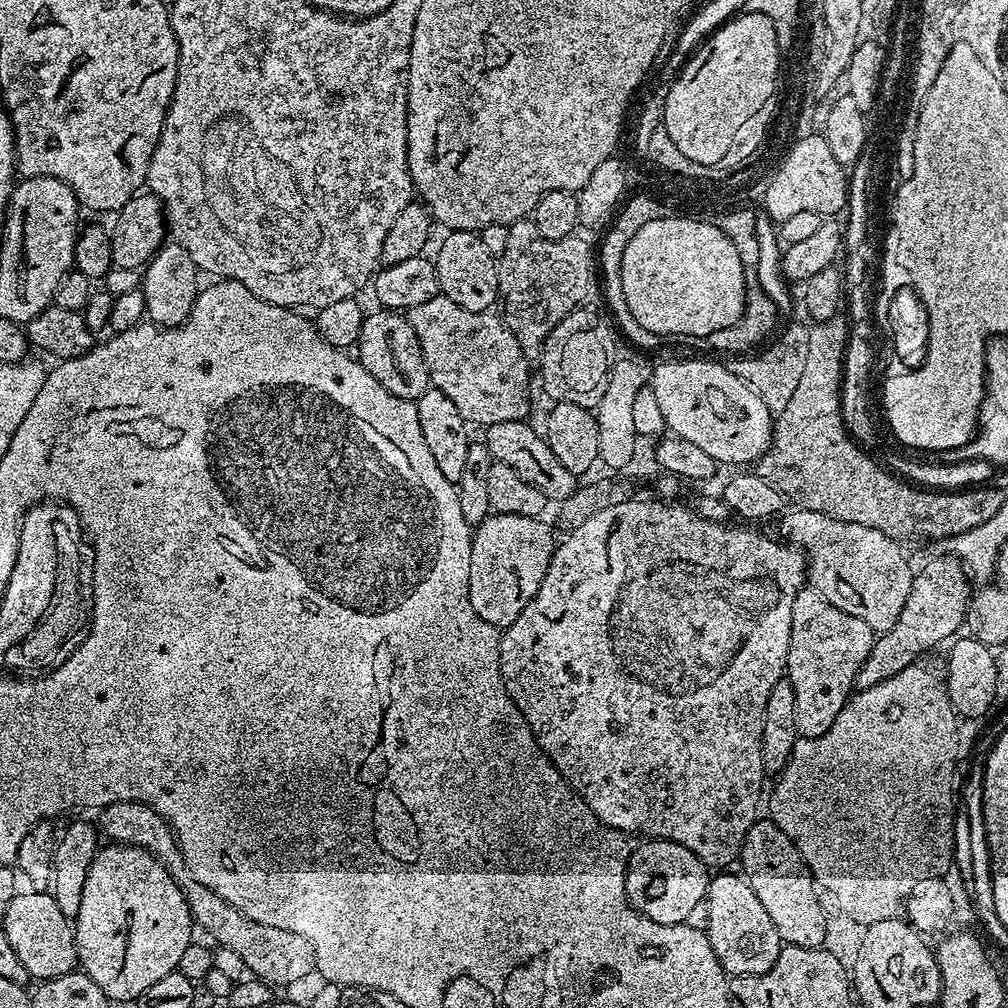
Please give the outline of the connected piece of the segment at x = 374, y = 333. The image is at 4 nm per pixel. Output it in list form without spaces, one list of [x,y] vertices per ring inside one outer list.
[[[396,310],[369,311],[362,322],[362,334],[358,341],[358,359],[367,372],[374,374],[390,394],[407,400],[417,400],[430,387],[426,358],[422,358],[422,346],[414,326],[407,315]]]

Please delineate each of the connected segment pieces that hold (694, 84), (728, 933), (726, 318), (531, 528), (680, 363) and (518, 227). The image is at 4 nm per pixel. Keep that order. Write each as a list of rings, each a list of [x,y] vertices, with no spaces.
[[[741,11],[704,40],[671,81],[663,124],[690,161],[723,165],[735,135],[754,117],[764,95],[772,92],[774,45],[762,14]]]
[[[732,870],[713,875],[708,881],[707,908],[706,931],[710,946],[714,946],[714,954],[729,977],[761,976],[778,962],[782,947],[780,935],[747,878],[740,874],[735,876]]]
[[[675,214],[646,222],[623,254],[623,274],[620,277],[630,312],[638,322],[657,338],[664,336],[704,336],[711,338],[715,332],[738,322],[744,314],[744,267],[734,242],[726,238],[711,219],[695,220],[692,216]]]
[[[498,512],[488,515],[481,524],[475,525],[472,534],[472,549],[470,550],[470,606],[474,606],[474,614],[478,614],[478,618],[490,622],[495,628],[501,630],[509,628],[514,622],[514,618],[518,618],[518,614],[522,614],[526,602],[530,602],[530,598],[534,598],[534,594],[538,594],[538,586],[550,566],[553,552],[555,552],[558,547],[557,537],[552,537],[551,526],[543,524],[544,522],[543,519],[534,516],[519,516],[518,514],[502,514]]]
[[[700,358],[666,360],[665,364],[655,365],[650,386],[654,390],[654,398],[658,398],[658,406],[662,410],[667,427],[675,435],[681,436],[686,442],[694,442],[694,446],[698,446],[701,450],[706,450],[706,454],[710,454],[710,458],[714,458],[720,466],[724,464],[748,466],[768,451],[773,441],[774,413],[746,381],[739,380],[732,373],[731,367],[724,365],[723,368],[712,360],[700,360]]]
[[[532,219],[515,220],[508,225],[506,250],[498,257],[499,299],[504,300],[504,325],[518,338],[524,355],[539,357],[546,338],[576,308],[585,307],[592,295],[599,293],[602,280],[598,275],[598,256],[580,234],[561,240],[542,238]]]

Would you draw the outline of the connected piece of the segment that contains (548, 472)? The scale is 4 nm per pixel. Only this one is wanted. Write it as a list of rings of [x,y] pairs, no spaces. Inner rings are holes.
[[[523,419],[489,424],[485,427],[485,436],[482,436],[483,443],[490,450],[495,463],[510,466],[526,482],[541,490],[550,502],[559,504],[575,492],[578,487],[578,478],[572,471],[567,470],[566,466],[558,462],[547,440],[537,429],[534,431],[528,423],[529,421]]]

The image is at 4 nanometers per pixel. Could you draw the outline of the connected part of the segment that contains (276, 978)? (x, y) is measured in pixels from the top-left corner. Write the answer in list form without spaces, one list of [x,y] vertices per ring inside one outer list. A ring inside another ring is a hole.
[[[189,879],[187,883],[183,885],[184,897],[192,911],[195,927],[199,931],[201,928],[206,935],[213,936],[219,947],[234,950],[253,977],[277,986],[296,984],[316,972],[314,946],[310,946],[310,942],[302,938],[302,934],[294,934],[294,930],[278,930],[278,926],[262,926],[262,922],[250,922],[246,914],[234,910],[234,906],[218,898],[214,890],[206,890],[206,886],[194,879]]]

